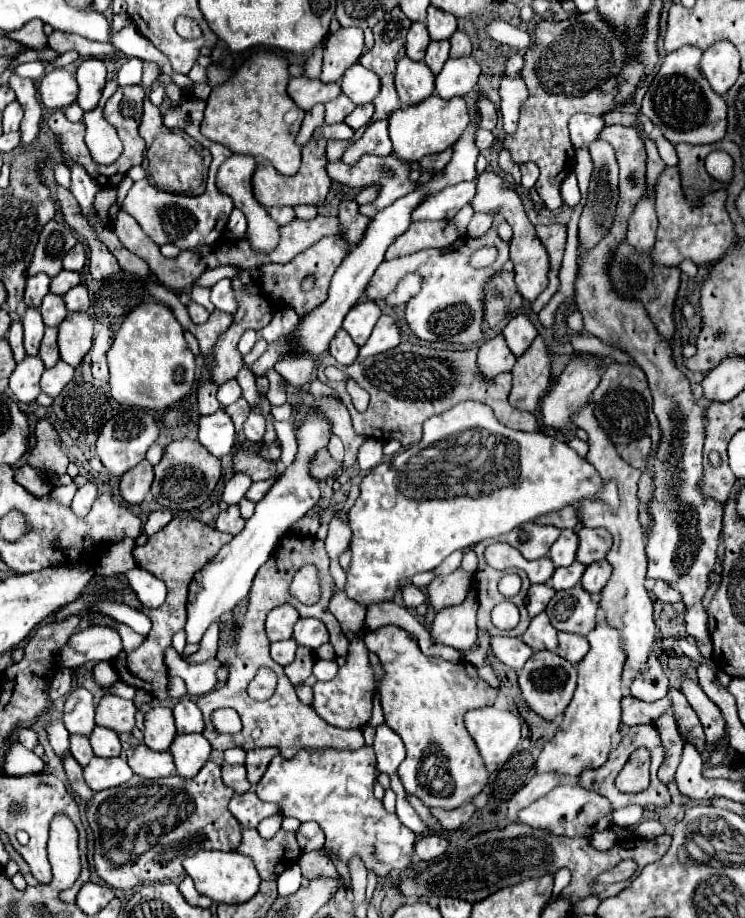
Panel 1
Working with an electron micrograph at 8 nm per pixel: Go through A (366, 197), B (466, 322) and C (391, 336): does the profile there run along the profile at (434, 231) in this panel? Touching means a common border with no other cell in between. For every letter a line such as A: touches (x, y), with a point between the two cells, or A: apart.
A: apart
B: touches (423, 248)
C: apart

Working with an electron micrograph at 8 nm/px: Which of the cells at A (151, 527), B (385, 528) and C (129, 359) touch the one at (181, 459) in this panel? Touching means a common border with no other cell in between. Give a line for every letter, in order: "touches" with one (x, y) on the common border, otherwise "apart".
A: touches (167, 509)
B: apart
C: apart

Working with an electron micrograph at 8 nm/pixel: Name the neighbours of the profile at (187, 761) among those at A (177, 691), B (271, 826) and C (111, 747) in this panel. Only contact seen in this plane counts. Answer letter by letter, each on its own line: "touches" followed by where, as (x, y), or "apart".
A: apart
B: apart
C: apart

